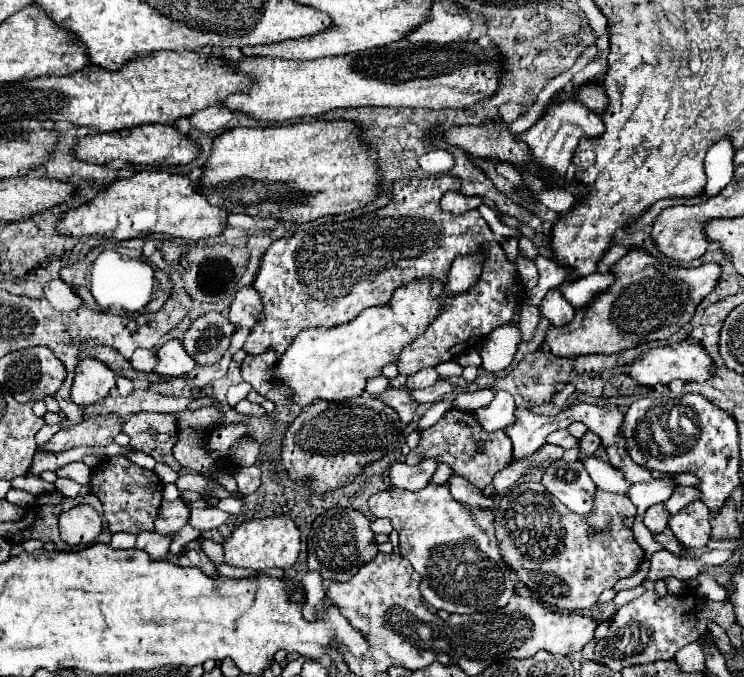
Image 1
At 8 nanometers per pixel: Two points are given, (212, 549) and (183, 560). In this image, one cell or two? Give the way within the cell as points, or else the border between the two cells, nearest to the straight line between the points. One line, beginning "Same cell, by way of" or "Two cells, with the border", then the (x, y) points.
Two cells, with the border (199, 538), (199, 542), (201, 548), (203, 549), (203, 552), (212, 560), (213, 563)

